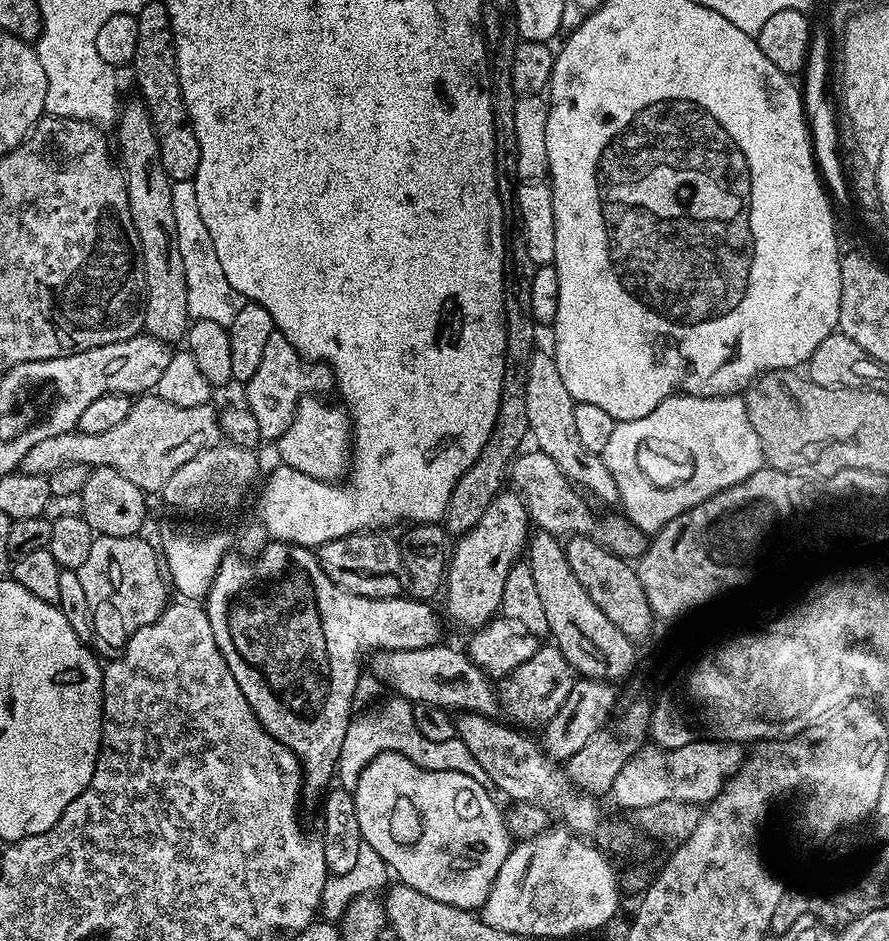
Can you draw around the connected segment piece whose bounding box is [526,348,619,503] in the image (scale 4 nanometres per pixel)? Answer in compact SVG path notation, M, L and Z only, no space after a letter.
M537 349L531 357L528 366L528 376L526 380L526 412L530 426L532 440L535 440L535 447L542 453L548 454L554 462L558 463L559 468L566 474L568 480L572 481L577 487L584 489L587 493L594 492L602 501L615 503L619 496L617 487L614 483L613 475L610 470L605 468L603 457L596 452L589 452L583 445L577 428L575 428L574 404L575 400L566 386L562 383L562 376L558 371L557 362L553 353Z

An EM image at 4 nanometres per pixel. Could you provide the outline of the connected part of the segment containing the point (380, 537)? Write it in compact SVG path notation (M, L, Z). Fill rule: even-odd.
M380 530L355 532L348 536L347 544L342 538L334 538L315 549L322 570L326 570L326 578L330 578L330 582L342 586L342 590L346 590L350 594L358 594L362 598L408 596L407 572L402 562L399 543L384 535L388 534ZM345 544L349 548L349 552L340 552L340 548L344 548ZM360 579L364 579L372 588L360 584Z

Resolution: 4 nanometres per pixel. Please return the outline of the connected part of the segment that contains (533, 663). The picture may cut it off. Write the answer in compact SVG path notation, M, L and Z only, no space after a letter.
M541 646L534 654L534 658L526 658L526 662L522 662L522 666L518 666L518 670L514 670L511 674L503 677L498 684L498 708L501 713L505 712L509 716L507 719L513 725L519 726L524 730L532 730L528 728L539 729L541 726L550 722L550 718L554 718L554 714L558 714L558 710L562 710L562 702L566 702L566 698L570 694L574 683L574 671L570 662L563 657L562 653L555 646Z

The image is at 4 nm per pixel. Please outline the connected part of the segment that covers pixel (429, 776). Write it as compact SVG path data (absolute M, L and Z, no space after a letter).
M377 751L375 755L376 757L361 772L359 769L356 786L352 792L354 810L358 810L358 827L362 829L364 842L377 851L399 883L418 890L418 894L426 894L426 898L434 898L434 902L446 902L446 906L458 906L469 910L483 909L486 898L494 886L494 878L498 878L498 870L502 870L502 862L506 862L508 853L514 847L505 813L502 808L500 812L499 806L496 805L497 797L481 781L470 778L470 774L458 774L454 770L426 770L414 763L411 756L403 756L400 752Z

